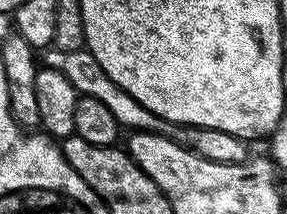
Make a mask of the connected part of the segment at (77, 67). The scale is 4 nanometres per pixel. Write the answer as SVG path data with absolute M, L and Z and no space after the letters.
M52 47L43 54L42 61L47 68L62 71L62 75L66 75L70 83L74 83L77 93L98 99L98 103L104 104L125 130L137 133L161 133L164 137L177 141L178 144L185 145L188 149L193 149L198 155L202 155L202 159L210 159L214 163L241 165L246 159L246 153L244 153L246 145L239 137L232 137L229 133L222 131L203 129L197 125L175 125L173 121L154 115L154 111L146 111L146 107L142 107L142 103L138 103L134 95L122 91L122 87L118 87L118 83L114 83L114 79L110 79L110 75L102 71L98 59L94 59L94 55L87 47L78 51L58 51Z

